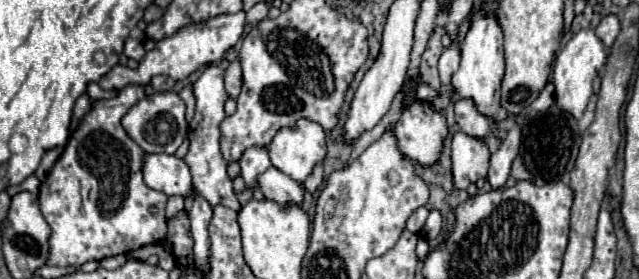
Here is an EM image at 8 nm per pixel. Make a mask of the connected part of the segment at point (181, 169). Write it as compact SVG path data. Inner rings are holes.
M146 154L144 158L144 182L166 196L190 198L194 194L192 174L184 160L166 154Z

